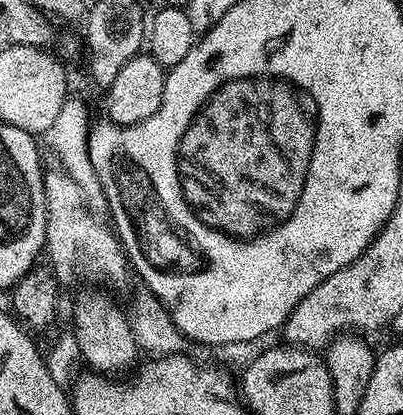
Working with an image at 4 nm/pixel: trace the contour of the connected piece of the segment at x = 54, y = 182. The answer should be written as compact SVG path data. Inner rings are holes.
M60 168L46 169L45 211L47 212L47 232L44 253L49 254L48 265L62 287L73 286L80 278L102 278L105 282L121 282L125 278L126 251L121 251L122 239L112 229L108 230L89 211L90 203L85 193Z

